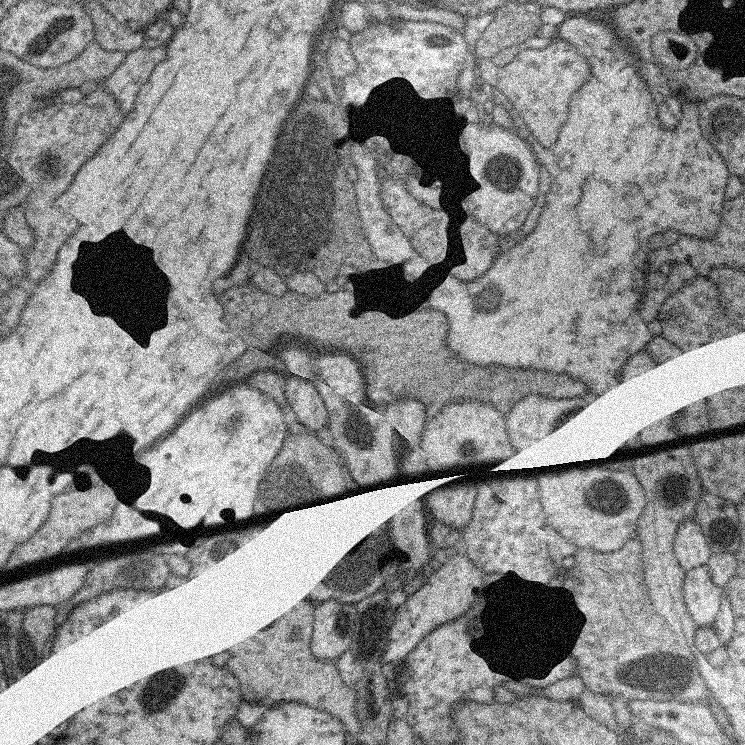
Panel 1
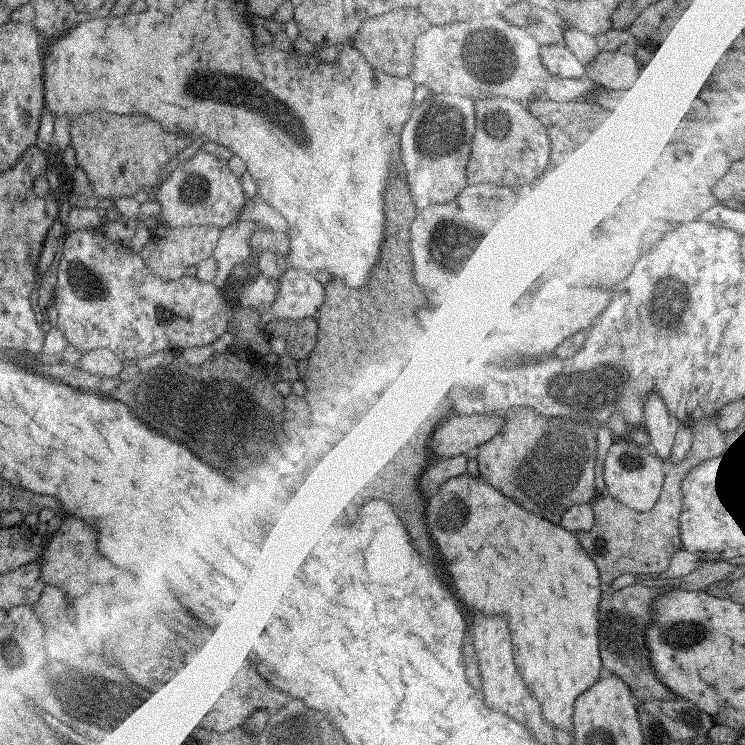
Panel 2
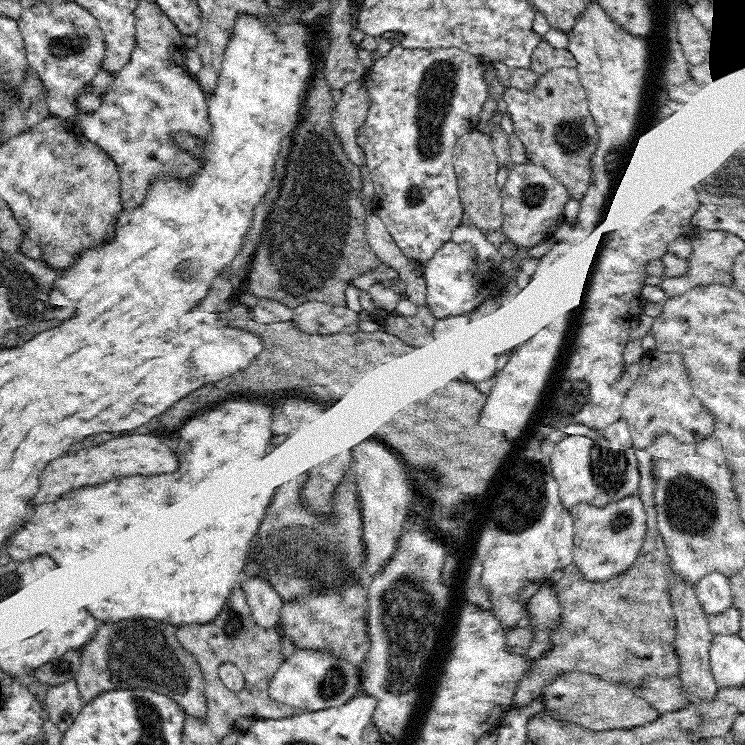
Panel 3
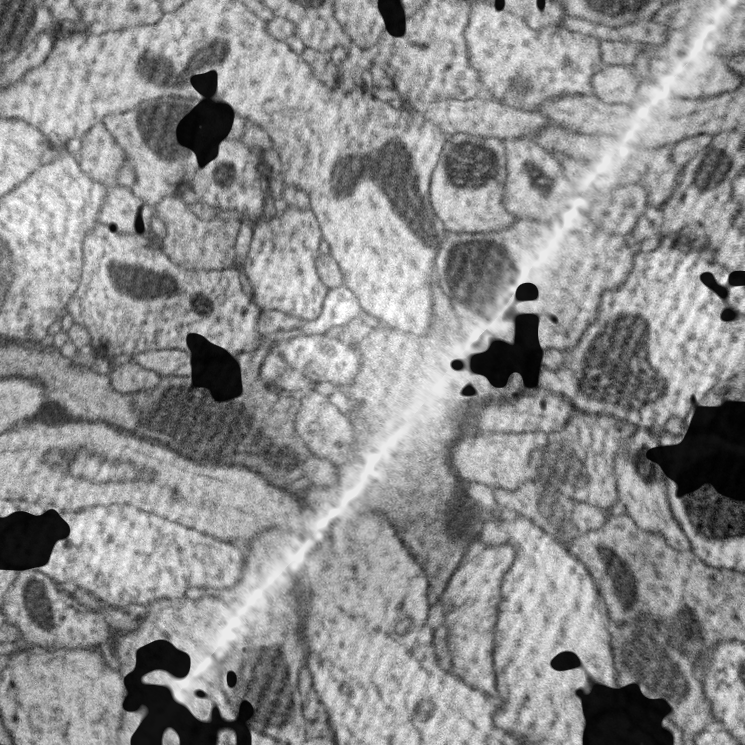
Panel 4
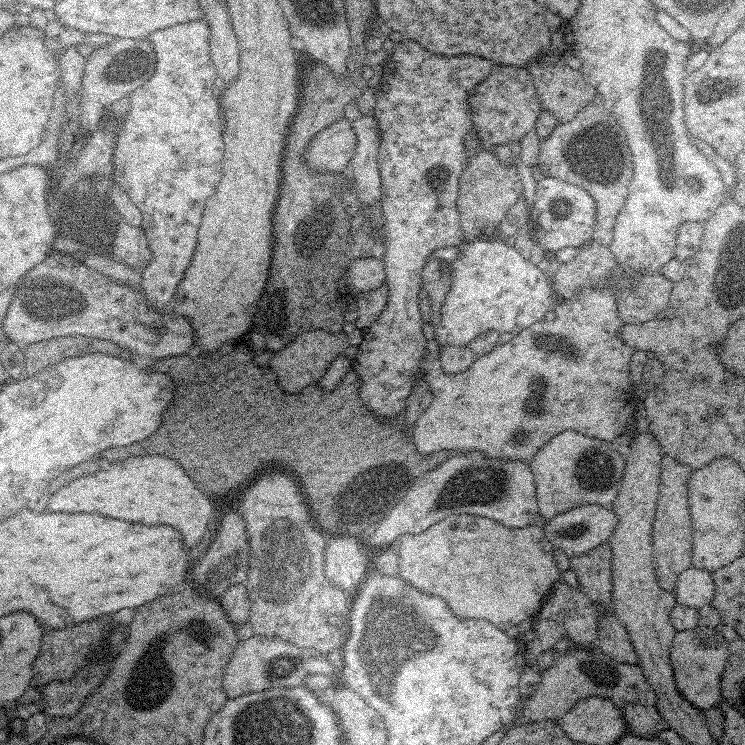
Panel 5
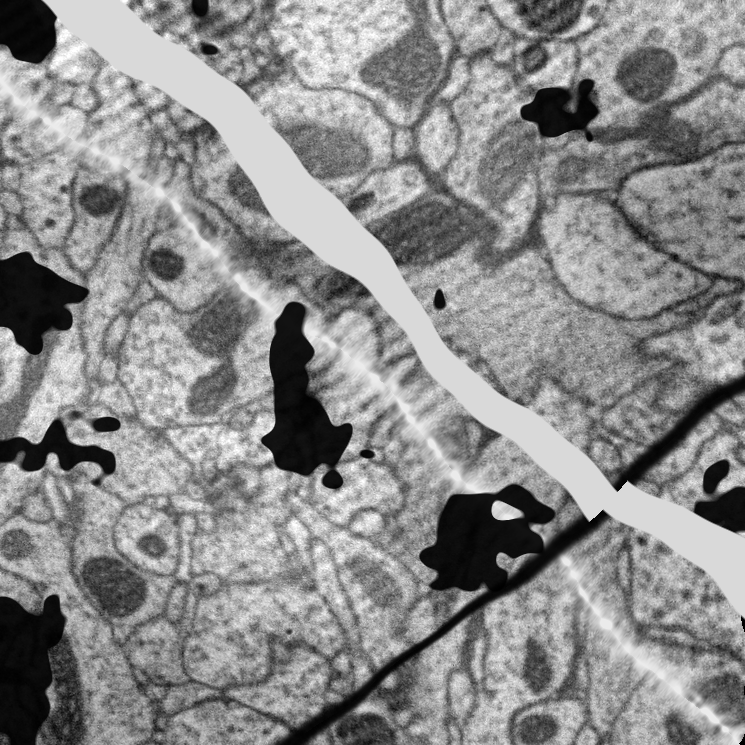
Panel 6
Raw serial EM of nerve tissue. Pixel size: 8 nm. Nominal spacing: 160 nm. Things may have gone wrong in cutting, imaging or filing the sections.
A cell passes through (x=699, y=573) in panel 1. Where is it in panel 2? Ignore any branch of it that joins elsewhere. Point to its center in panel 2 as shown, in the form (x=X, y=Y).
(x=612, y=70)

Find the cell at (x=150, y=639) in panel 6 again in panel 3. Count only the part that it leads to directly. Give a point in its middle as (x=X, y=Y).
(x=545, y=56)

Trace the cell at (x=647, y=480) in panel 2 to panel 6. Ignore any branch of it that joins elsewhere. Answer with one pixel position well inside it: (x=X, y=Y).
(x=548, y=68)

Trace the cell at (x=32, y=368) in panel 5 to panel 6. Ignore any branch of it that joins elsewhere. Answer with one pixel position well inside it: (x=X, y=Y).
(x=634, y=418)

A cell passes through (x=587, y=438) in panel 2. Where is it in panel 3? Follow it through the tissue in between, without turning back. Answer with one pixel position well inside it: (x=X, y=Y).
(x=298, y=550)

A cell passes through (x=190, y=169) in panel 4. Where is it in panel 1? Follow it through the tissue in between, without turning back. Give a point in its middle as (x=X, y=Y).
(x=541, y=84)

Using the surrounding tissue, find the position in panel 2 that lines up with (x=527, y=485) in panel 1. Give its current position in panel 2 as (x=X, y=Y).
(x=486, y=204)

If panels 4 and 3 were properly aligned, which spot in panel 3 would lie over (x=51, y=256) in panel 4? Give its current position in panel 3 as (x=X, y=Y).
(x=442, y=10)

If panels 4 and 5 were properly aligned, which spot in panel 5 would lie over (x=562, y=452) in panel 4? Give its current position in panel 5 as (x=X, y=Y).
(x=300, y=557)

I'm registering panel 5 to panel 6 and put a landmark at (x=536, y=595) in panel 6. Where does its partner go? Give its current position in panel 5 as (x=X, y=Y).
(x=161, y=186)

